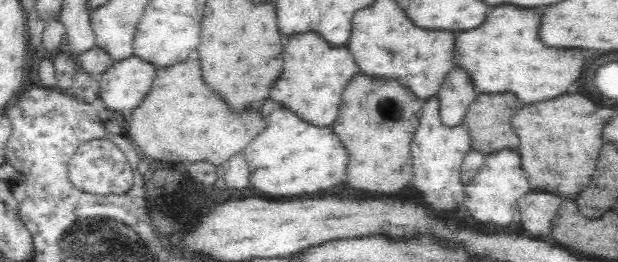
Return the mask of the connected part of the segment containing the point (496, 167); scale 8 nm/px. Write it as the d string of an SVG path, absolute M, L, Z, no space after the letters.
M501 150L500 153L493 153L486 156L483 168L471 179L469 184L464 185L464 205L479 224L493 224L499 228L507 228L517 224L520 212L519 198L527 196L531 192L525 171L520 163L518 152L512 150Z

